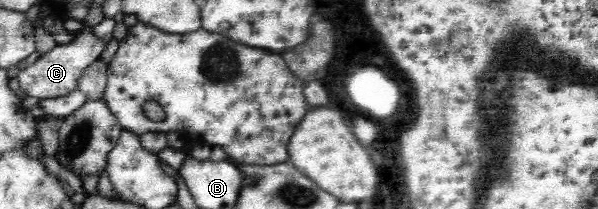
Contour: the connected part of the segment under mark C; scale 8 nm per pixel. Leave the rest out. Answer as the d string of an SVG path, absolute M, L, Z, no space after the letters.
M91 29L80 31L76 38L67 44L57 44L46 54L21 71L16 73L19 89L25 96L30 98L58 98L66 96L72 90L78 89L77 79L90 63L100 59L100 54L105 49L108 42L100 40Z

